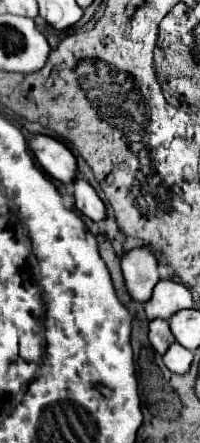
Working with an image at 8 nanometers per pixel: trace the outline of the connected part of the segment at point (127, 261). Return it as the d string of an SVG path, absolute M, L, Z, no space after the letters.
M147 246L133 248L123 254L121 268L131 298L137 302L147 302L151 298L155 284L159 282L155 252Z

